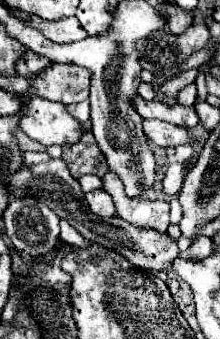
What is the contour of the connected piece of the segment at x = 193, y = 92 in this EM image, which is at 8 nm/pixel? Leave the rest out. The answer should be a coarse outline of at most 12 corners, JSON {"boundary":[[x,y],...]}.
{"boundary":[[185,85],[177,95],[181,105],[193,105],[197,85]]}

